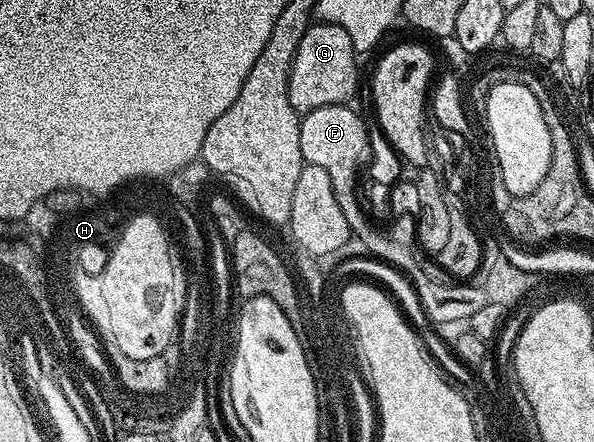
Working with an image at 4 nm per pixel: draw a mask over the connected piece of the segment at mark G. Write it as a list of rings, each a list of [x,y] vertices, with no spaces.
[[[313,22],[306,29],[306,37],[302,37],[292,59],[292,72],[288,78],[290,105],[294,105],[297,113],[307,113],[322,109],[322,105],[347,104],[360,83],[356,59],[358,53],[350,41],[350,33],[346,33],[342,25]]]

